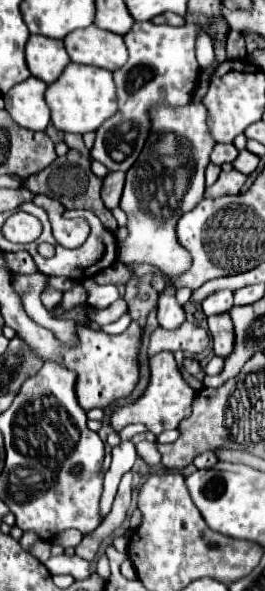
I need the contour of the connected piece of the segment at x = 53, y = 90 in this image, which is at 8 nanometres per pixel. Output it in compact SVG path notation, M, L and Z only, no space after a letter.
M70 63L58 83L48 85L46 89L48 107L52 107L52 123L60 131L68 133L90 133L96 131L104 121L108 121L118 111L116 83L110 71L94 65Z

